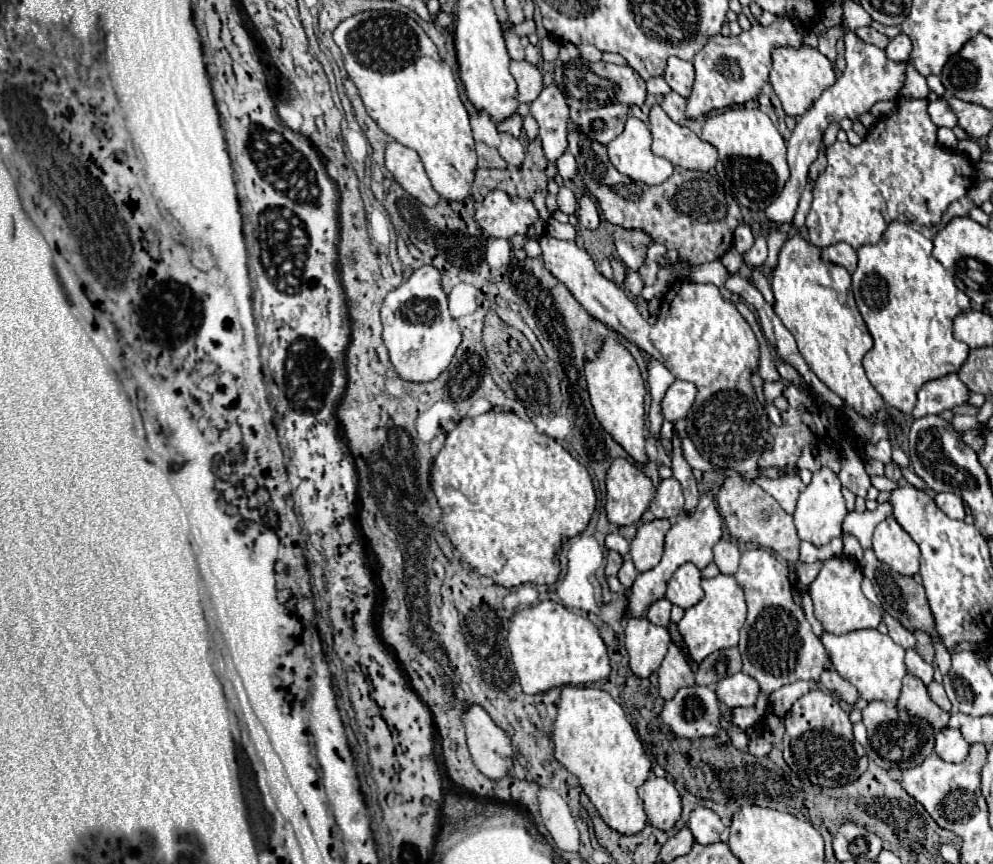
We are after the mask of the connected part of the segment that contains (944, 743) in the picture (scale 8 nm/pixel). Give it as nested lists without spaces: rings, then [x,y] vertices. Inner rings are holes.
[[[941,729],[935,737],[935,753],[945,761],[965,761],[969,755],[971,745],[963,739],[957,729]]]

